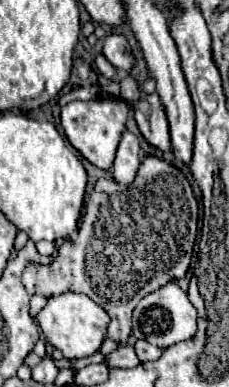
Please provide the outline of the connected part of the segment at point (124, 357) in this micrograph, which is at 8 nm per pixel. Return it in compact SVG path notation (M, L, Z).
M120 345L116 351L106 355L106 359L108 359L110 367L138 367L140 365L140 359L138 359L134 347L130 347L130 345Z

